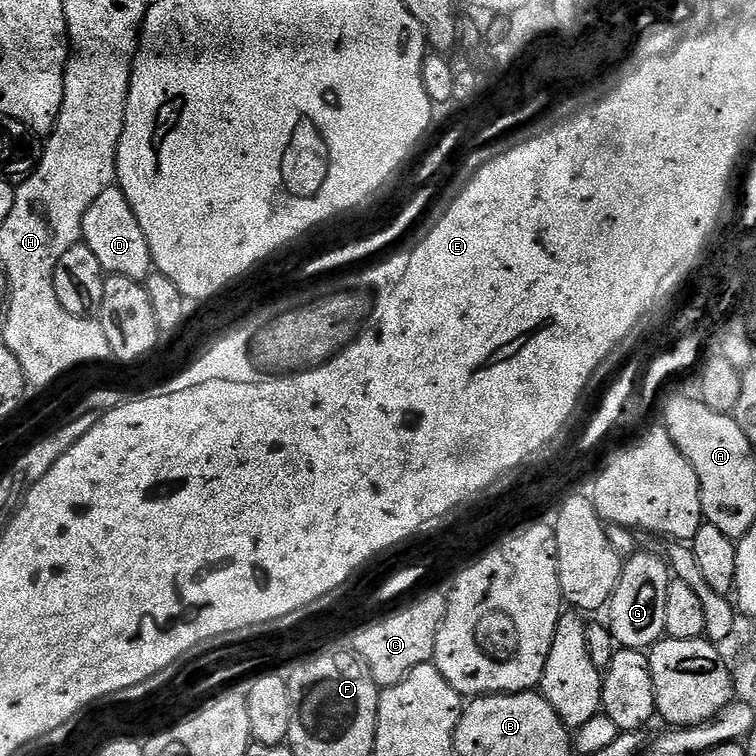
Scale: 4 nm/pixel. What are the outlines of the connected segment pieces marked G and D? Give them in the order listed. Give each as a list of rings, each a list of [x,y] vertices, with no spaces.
[[[638,550],[623,561],[620,581],[606,609],[612,637],[620,648],[648,650],[665,635],[666,590],[669,583],[667,563],[652,552]]]
[[[118,186],[102,190],[102,194],[90,202],[90,210],[86,210],[82,222],[82,242],[94,250],[108,276],[144,282],[154,270],[146,234],[142,234],[142,226],[138,226],[138,218],[134,218],[134,210],[130,210],[130,202],[126,202],[126,194],[122,194]]]

